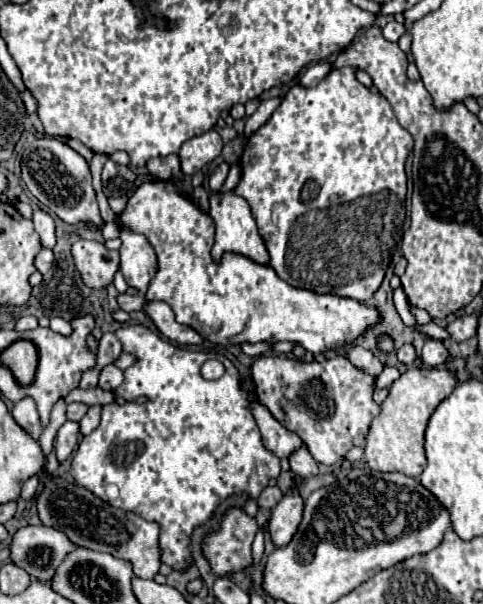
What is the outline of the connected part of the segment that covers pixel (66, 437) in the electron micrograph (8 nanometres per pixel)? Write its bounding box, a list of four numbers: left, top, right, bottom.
[55,422,79,460]

